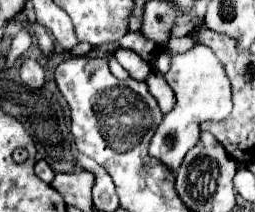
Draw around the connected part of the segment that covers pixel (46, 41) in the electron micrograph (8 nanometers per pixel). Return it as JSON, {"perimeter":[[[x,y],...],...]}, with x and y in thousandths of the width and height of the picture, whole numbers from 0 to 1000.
{"perimeter":[[[137,108],[122,146],[129,146],[137,165],[153,165],[153,222],[161,222],[161,241],[169,241],[169,259],[208,259],[208,250],[216,250],[216,203],[208,203],[208,184],[200,184],[200,165],[184,156],[184,137]]]}

